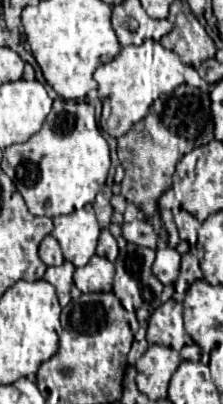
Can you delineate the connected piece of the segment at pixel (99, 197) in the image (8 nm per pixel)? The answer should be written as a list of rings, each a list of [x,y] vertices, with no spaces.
[[[104,185],[103,189],[96,195],[94,201],[94,211],[96,216],[98,216],[98,222],[100,222],[102,228],[110,226],[110,216],[114,212],[110,203],[112,196],[111,188]]]

